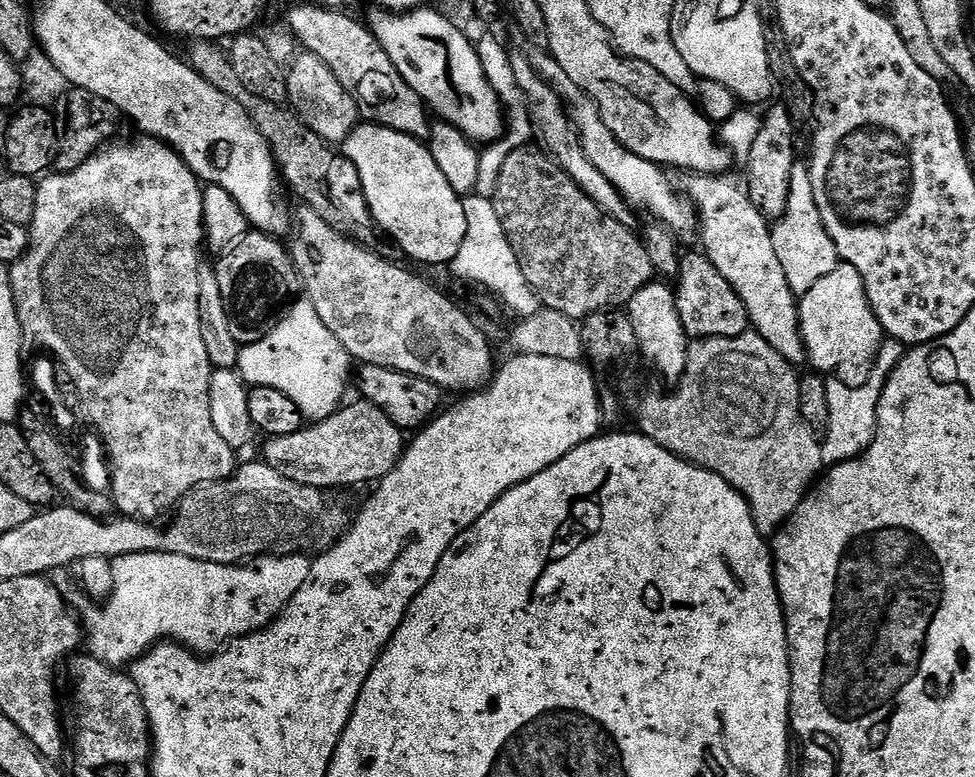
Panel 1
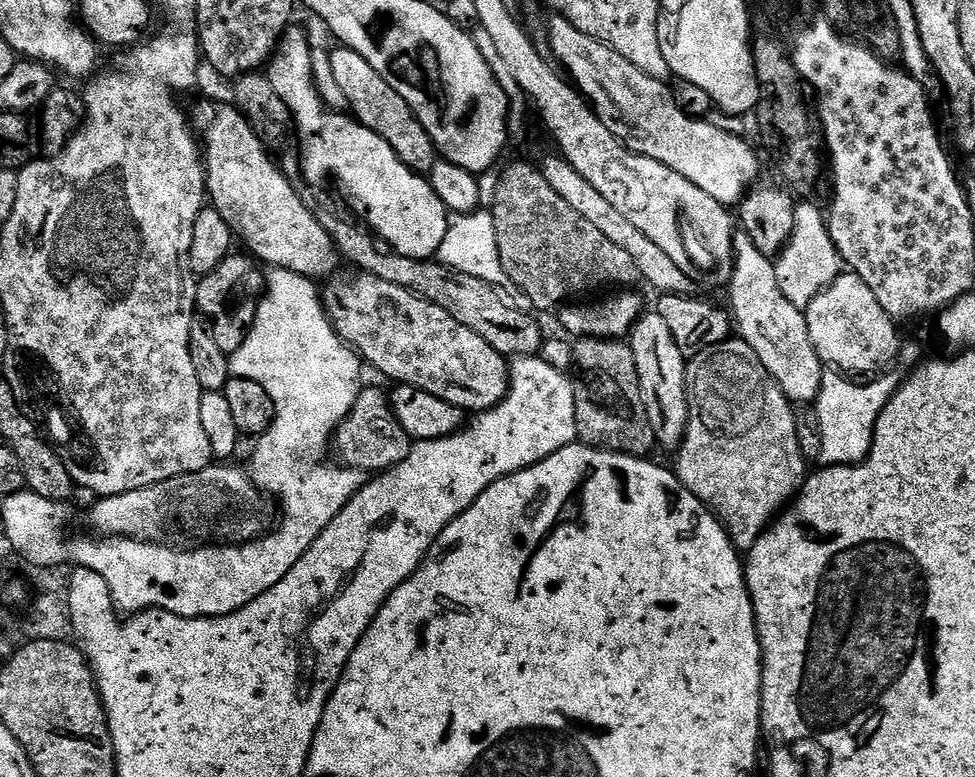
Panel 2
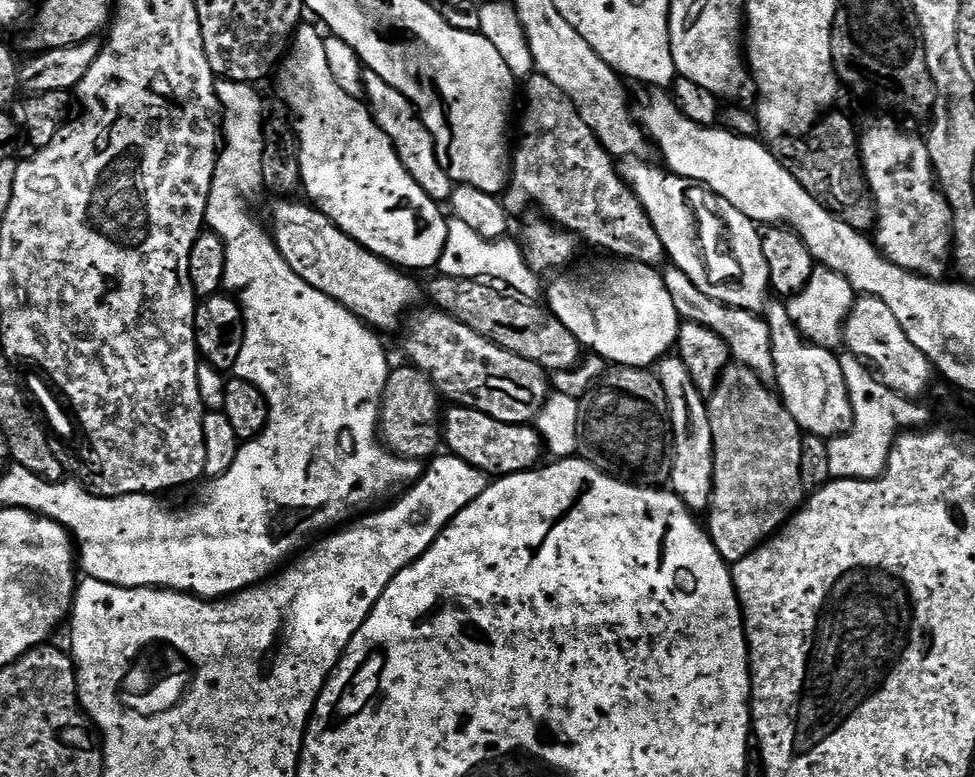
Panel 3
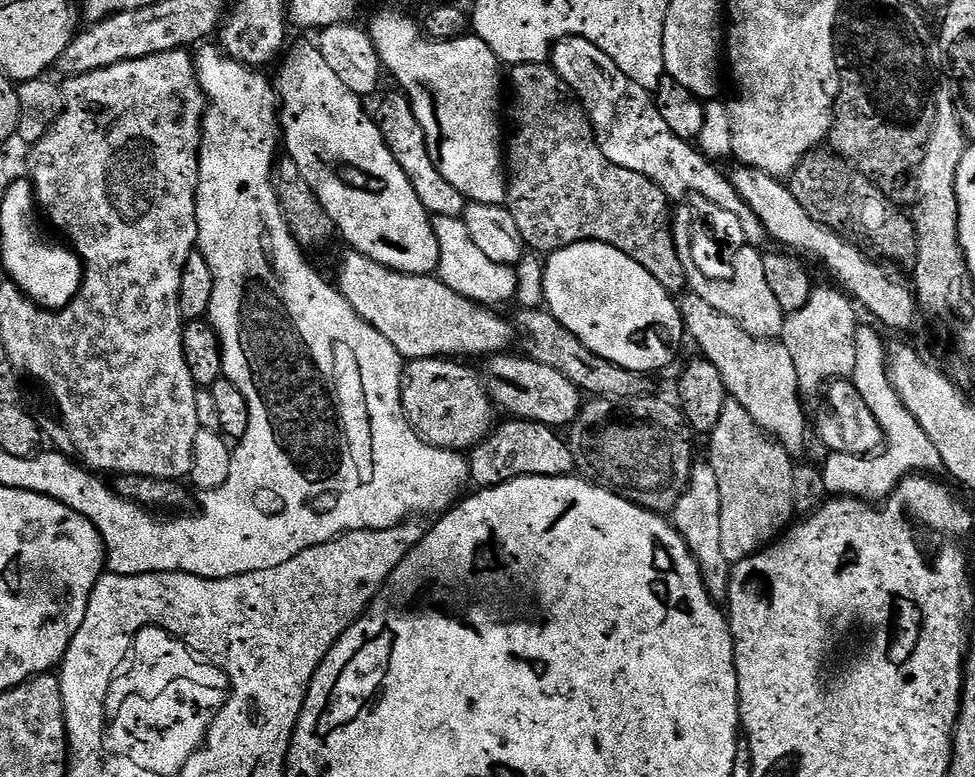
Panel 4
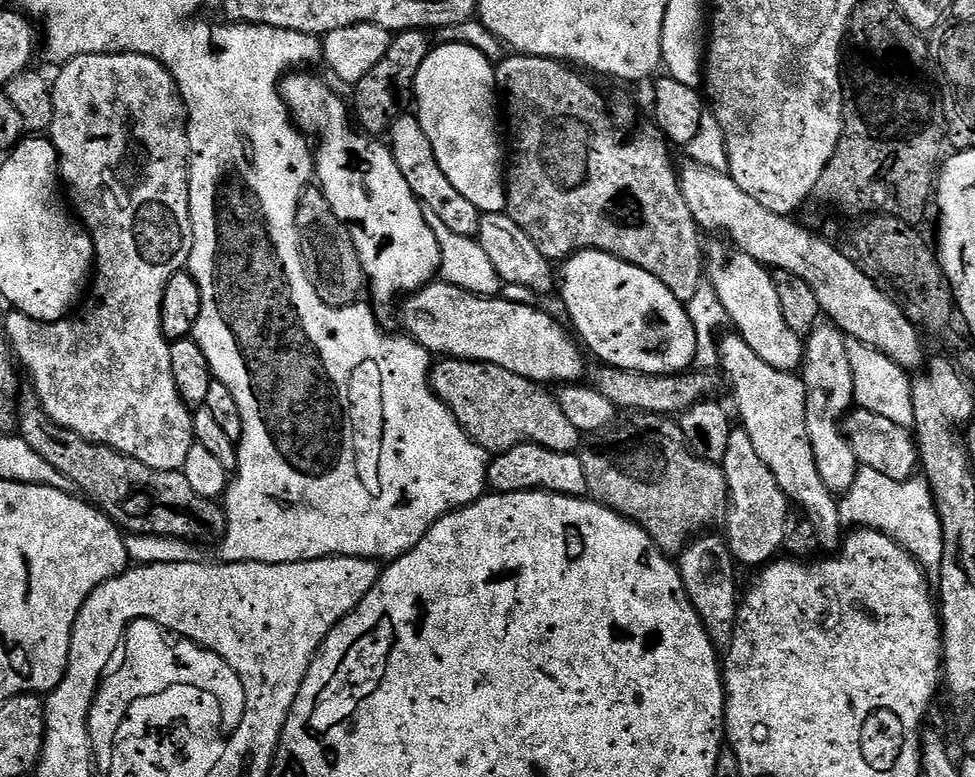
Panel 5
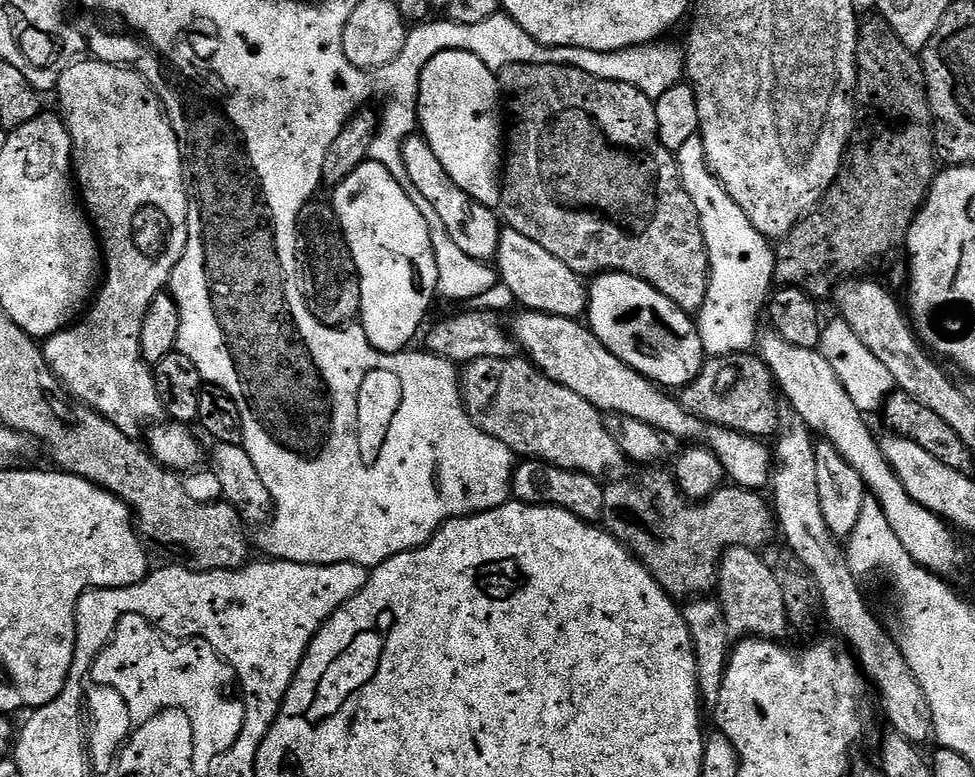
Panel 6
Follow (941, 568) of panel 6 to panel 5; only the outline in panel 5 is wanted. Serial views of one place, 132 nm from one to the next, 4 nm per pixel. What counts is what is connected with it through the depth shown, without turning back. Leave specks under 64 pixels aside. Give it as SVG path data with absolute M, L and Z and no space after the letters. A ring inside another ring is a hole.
M737 251L735 255L722 261L710 272L711 287L716 289L731 327L736 327L733 329L754 350L754 354L774 369L783 372L797 371L803 365L805 341L791 330L783 317L776 283L772 281L772 272L744 252Z

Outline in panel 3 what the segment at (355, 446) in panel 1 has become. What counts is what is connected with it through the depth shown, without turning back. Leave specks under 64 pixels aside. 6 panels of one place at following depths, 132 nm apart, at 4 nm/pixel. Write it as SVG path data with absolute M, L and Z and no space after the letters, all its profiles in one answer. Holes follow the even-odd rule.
M403 366L393 367L388 374L388 381L384 387L384 395L380 398L380 417L378 432L382 443L389 452L405 458L431 457L437 451L436 443L442 440L442 432L438 421L442 416L441 397L432 383L417 368Z

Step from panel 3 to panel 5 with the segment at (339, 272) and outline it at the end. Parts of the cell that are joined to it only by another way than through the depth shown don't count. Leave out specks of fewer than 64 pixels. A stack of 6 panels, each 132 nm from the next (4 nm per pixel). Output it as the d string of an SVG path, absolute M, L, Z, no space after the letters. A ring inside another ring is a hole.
M433 282L411 293L403 304L403 331L437 357L480 360L483 364L502 366L502 370L522 374L522 378L541 386L563 386L585 379L585 349L567 327L564 329L540 306L476 296L443 282Z

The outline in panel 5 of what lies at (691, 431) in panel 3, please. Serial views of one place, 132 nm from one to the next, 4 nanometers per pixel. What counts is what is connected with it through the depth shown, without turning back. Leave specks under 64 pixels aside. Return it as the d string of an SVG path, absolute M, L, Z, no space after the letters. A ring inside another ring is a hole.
M704 534L692 541L679 555L678 567L683 584L686 586L686 594L694 610L698 610L713 644L717 649L726 650L734 638L742 588L737 585L736 568L738 569L738 566L728 548L727 541L721 535L720 537L712 535L716 534Z

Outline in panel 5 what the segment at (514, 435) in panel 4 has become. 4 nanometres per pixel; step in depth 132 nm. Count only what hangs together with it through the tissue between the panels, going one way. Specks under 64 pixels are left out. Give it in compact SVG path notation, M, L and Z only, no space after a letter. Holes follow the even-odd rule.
M519 444L510 450L501 452L491 457L488 465L488 488L493 493L497 492L535 492L543 490L553 492L559 496L588 496L586 486L586 469L582 467L582 458L576 452L559 452L558 450L546 450L546 446L537 444Z

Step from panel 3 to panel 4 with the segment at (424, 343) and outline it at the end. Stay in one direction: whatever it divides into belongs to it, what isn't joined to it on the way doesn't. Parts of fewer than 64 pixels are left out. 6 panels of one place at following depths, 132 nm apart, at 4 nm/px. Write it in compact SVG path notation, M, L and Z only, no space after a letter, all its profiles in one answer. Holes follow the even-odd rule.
M497 354L487 361L486 387L493 405L497 409L505 408L507 415L517 420L532 420L557 430L571 425L582 407L580 389L575 388L570 378L562 378L558 370L550 370L550 366L542 366L542 362L524 354L512 355Z

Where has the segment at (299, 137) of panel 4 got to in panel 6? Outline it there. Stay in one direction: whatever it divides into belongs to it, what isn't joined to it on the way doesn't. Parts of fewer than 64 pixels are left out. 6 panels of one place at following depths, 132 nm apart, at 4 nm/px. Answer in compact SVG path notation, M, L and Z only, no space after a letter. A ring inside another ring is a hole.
M371 158L358 166L350 178L343 180L331 196L332 209L336 211L352 251L354 266L360 275L359 327L363 328L372 348L380 352L403 352L419 334L432 308L432 299L437 299L440 287L440 267L434 258L432 235L426 218L422 218L418 206L410 202L406 190L396 181L394 174L390 174L386 166Z

